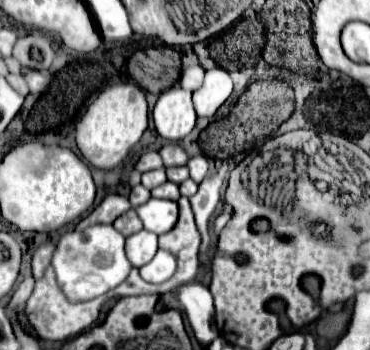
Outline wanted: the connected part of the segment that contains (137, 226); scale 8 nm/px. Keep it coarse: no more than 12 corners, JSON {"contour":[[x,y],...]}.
{"contour":[[135,209],[115,219],[113,227],[125,237],[141,231]]}

